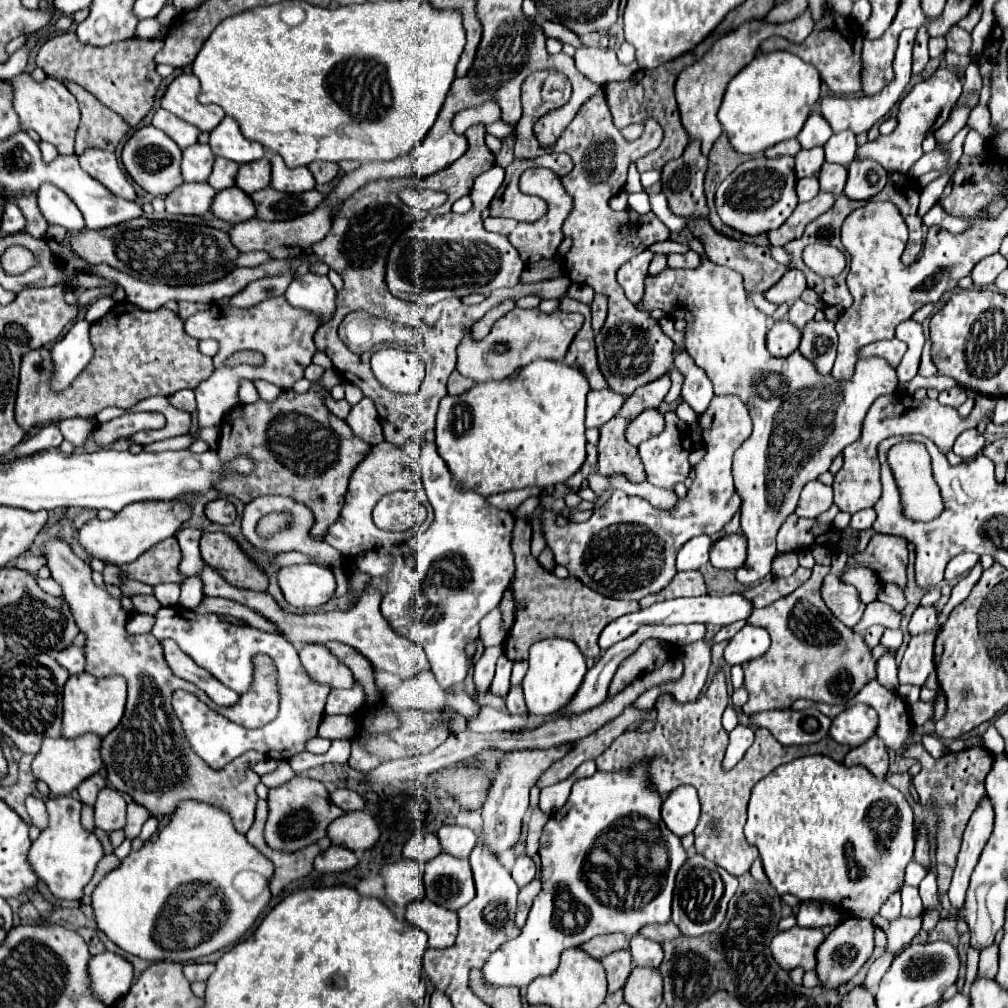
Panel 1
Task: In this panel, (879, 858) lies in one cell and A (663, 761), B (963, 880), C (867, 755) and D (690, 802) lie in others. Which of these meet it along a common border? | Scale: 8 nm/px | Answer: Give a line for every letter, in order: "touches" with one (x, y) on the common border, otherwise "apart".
A: touches (765, 776)
B: apart
C: touches (865, 768)
D: apart

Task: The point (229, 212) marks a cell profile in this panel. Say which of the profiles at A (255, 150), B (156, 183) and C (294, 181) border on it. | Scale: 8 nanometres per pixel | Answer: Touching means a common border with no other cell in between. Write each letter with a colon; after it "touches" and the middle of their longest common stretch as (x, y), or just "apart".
A: apart
B: apart
C: apart

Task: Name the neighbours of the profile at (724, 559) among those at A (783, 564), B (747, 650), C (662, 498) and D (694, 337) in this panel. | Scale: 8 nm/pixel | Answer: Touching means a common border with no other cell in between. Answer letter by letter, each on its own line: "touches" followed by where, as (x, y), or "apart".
A: apart
B: apart
C: apart
D: touches (746, 550)

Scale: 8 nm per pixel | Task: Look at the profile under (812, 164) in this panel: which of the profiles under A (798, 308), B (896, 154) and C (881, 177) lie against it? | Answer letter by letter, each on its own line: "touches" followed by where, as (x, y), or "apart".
A: apart
B: apart
C: apart

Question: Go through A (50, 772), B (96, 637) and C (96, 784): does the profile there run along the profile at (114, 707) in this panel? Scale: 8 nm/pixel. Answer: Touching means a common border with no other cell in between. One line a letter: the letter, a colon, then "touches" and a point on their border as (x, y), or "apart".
A: touches (81, 735)
B: touches (126, 695)
C: apart

